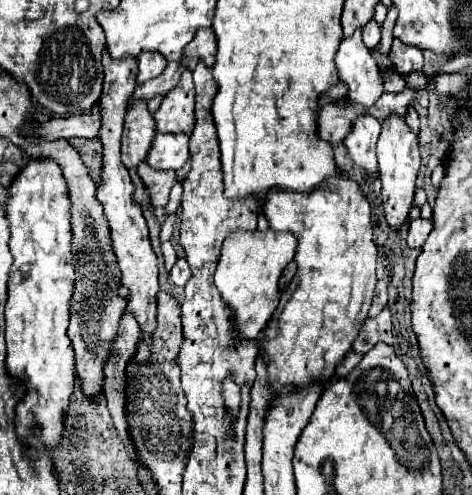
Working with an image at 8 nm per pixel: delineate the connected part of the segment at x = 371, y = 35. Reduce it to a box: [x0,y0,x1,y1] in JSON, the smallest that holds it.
[363,19,381,49]

